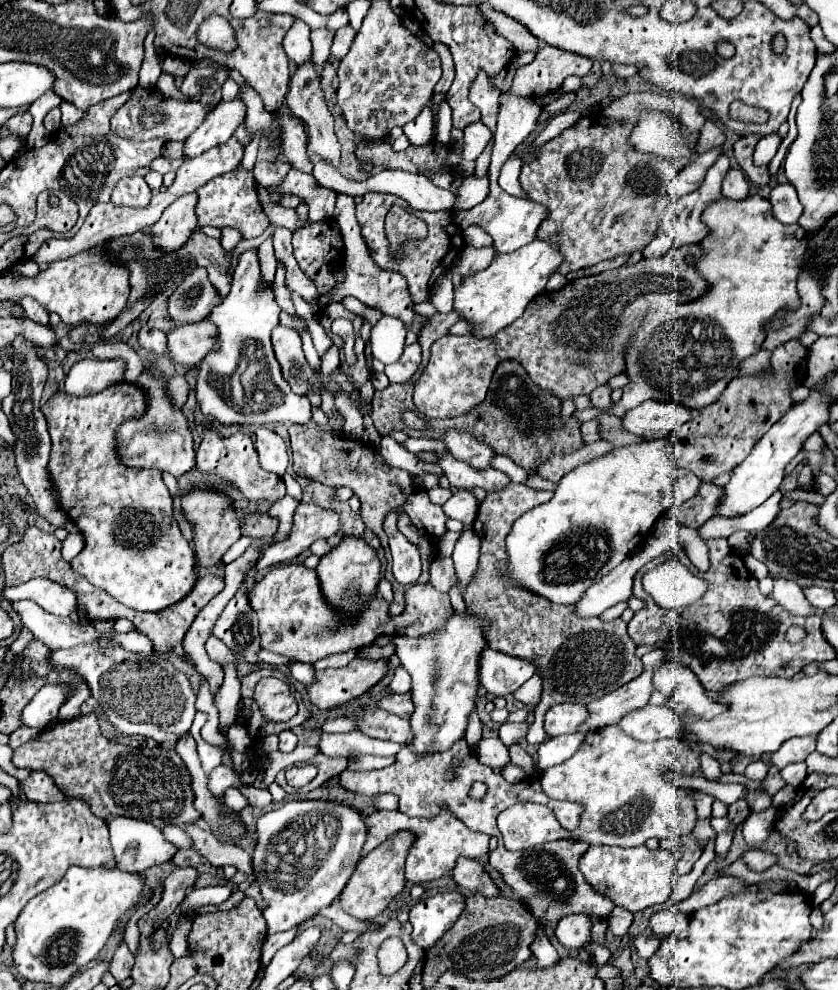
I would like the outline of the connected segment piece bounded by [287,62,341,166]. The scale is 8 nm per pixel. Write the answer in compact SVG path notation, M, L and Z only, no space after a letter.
M309 62L305 66L297 66L297 72L291 76L291 84L289 84L289 92L287 92L287 106L307 126L307 132L309 132L307 154L321 154L333 166L339 166L339 148L341 146L333 132L333 116L323 98L323 90L319 84L319 76L313 68L313 62Z

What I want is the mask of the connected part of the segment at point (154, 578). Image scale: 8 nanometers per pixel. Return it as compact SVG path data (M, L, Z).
M121 382L99 394L81 398L59 390L43 406L43 414L53 440L49 462L51 486L59 494L61 510L79 526L85 536L85 548L77 558L71 560L73 570L85 576L93 586L109 592L127 608L157 612L181 602L181 598L193 590L199 574L195 572L195 552L173 520L171 494L163 484L159 470L129 468L123 466L115 456L115 428L129 418L139 418L145 414L143 390L131 382Z

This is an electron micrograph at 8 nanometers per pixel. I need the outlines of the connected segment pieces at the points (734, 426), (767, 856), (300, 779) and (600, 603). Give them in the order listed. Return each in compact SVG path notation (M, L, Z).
M791 340L773 352L771 366L775 370L773 374L733 378L717 402L697 412L693 422L689 420L671 436L673 448L677 450L675 466L693 472L703 482L711 482L719 474L731 472L749 456L759 438L791 408L789 394L807 374L807 348L799 340Z
M749 850L741 858L747 862L747 866L751 870L767 870L773 864L777 864L777 858L771 852L765 852L765 850Z
M303 764L303 766L293 766L287 770L287 784L293 788L303 788L317 776L317 766L313 764Z
M651 536L645 548L639 548L635 554L631 554L629 558L625 558L625 562L621 562L621 566L613 568L613 572L609 572L605 578L601 578L597 584L593 584L593 586L585 592L585 596L575 604L577 614L583 616L583 618L599 616L599 614L605 612L609 606L613 606L613 604L617 604L617 602L623 602L623 600L629 600L629 598L631 598L631 586L633 586L635 574L637 574L647 562L663 556L663 554L669 552L669 550L685 550L685 544L683 544L679 538L655 538L655 536Z

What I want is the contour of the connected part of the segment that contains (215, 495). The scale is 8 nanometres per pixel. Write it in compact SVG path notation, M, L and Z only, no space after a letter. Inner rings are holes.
M193 486L189 492L185 492L181 496L183 502L183 512L185 518L189 518L193 534L195 534L195 552L197 552L197 562L205 568L217 564L221 560L221 556L241 538L241 530L239 530L239 522L237 522L237 514L233 508L233 500L229 496L223 496L215 490L209 490L207 486L199 488Z

